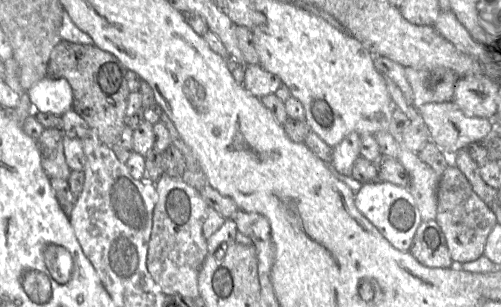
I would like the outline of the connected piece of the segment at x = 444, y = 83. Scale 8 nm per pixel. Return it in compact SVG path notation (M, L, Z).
M405 67L405 76L412 88L413 104L419 107L430 102L452 101L460 76L448 68L416 69Z

